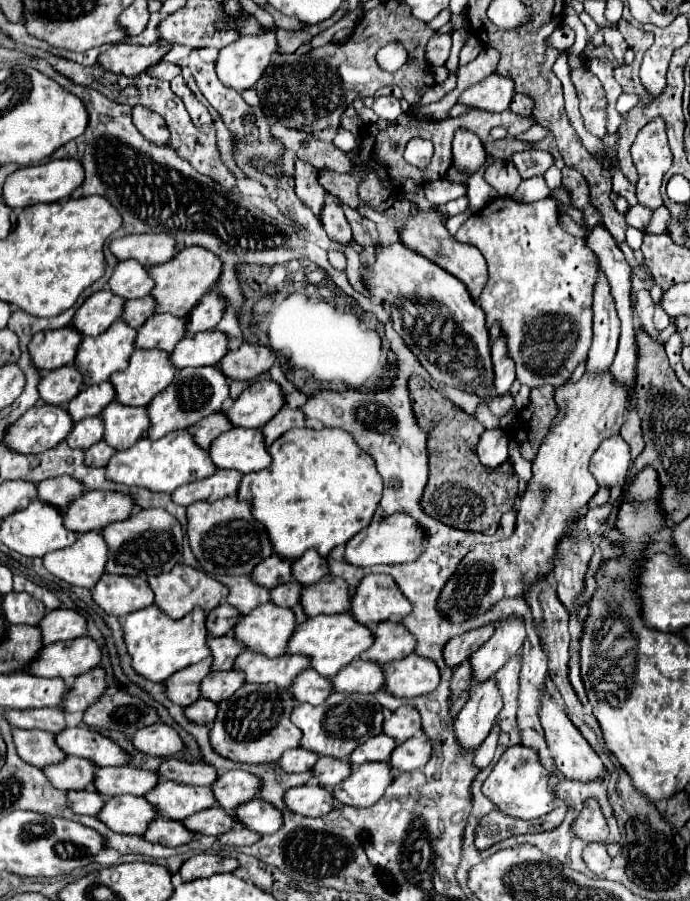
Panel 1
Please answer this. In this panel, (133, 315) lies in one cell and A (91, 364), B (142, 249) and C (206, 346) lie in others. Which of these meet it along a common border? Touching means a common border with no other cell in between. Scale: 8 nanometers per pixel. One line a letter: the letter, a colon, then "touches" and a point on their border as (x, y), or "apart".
A: touches (128, 324)
B: apart
C: apart

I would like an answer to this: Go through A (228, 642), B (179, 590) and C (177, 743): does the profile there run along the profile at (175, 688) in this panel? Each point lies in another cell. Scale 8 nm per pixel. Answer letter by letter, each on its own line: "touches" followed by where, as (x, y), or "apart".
A: touches (211, 663)
B: apart
C: apart

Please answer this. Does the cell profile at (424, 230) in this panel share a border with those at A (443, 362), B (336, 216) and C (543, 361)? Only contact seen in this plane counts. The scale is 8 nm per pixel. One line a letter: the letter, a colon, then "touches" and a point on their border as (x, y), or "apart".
A: touches (440, 268)
B: apart
C: touches (482, 256)

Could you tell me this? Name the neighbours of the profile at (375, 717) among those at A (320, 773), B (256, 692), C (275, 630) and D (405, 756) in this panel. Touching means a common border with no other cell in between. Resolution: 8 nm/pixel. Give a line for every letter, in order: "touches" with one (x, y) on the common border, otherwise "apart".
A: touches (333, 757)
B: touches (296, 725)
C: apart
D: apart

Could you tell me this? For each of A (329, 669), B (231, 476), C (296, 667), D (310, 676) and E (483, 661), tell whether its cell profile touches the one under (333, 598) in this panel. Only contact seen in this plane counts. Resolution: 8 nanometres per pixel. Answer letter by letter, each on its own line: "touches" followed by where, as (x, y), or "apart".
A: touches (329, 613)
B: apart
C: apart
D: apart
E: apart

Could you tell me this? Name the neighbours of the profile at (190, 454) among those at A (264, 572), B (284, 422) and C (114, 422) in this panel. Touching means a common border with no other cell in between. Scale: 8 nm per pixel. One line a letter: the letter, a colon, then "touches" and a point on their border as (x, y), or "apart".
A: apart
B: apart
C: touches (132, 445)

